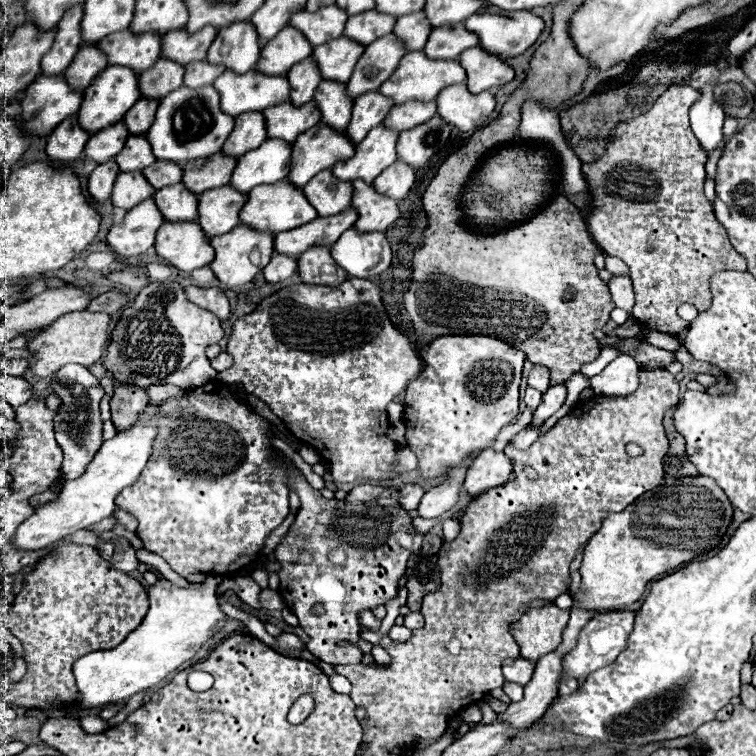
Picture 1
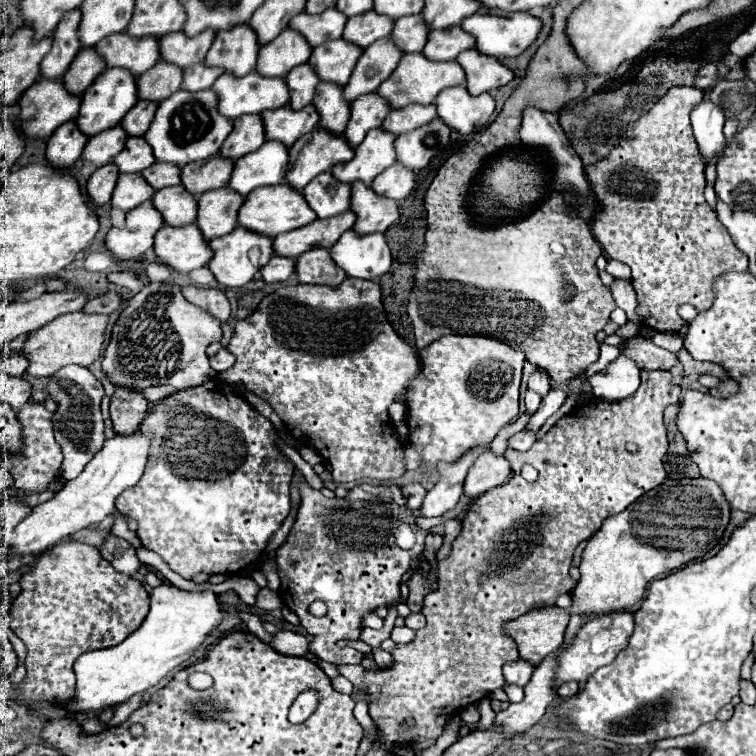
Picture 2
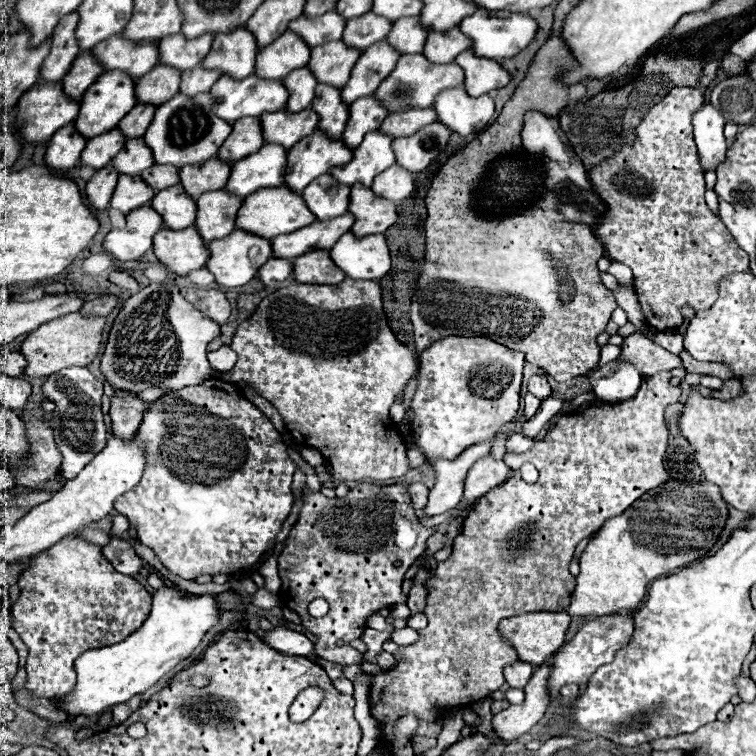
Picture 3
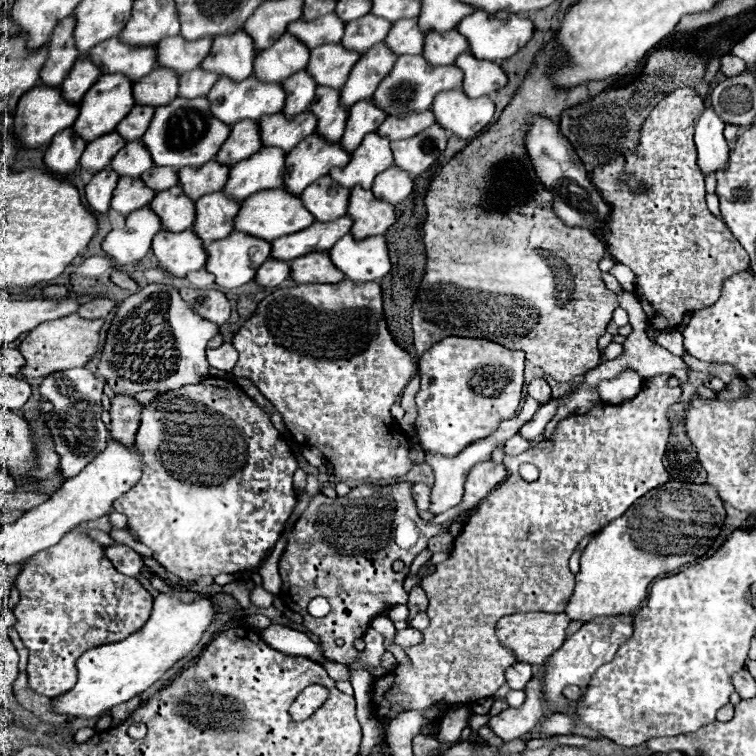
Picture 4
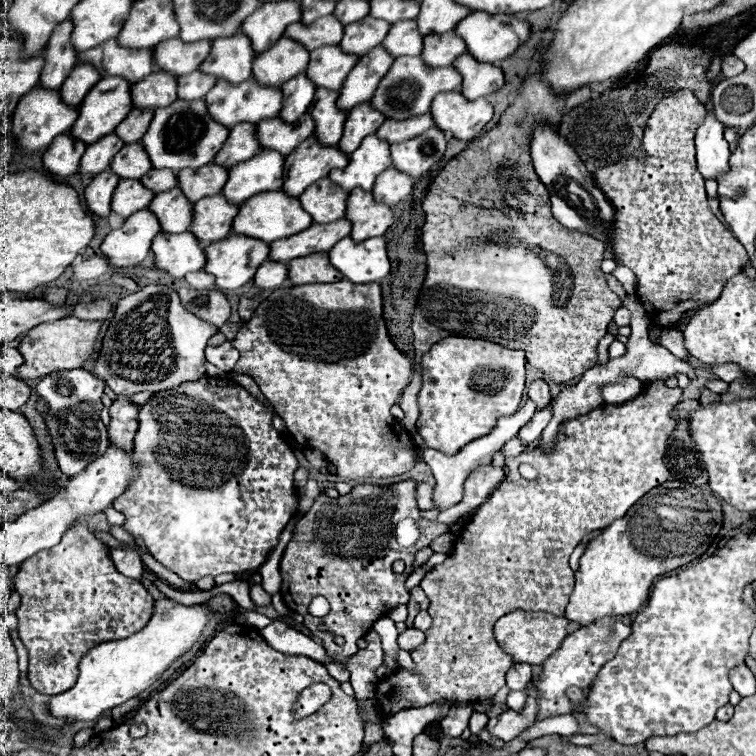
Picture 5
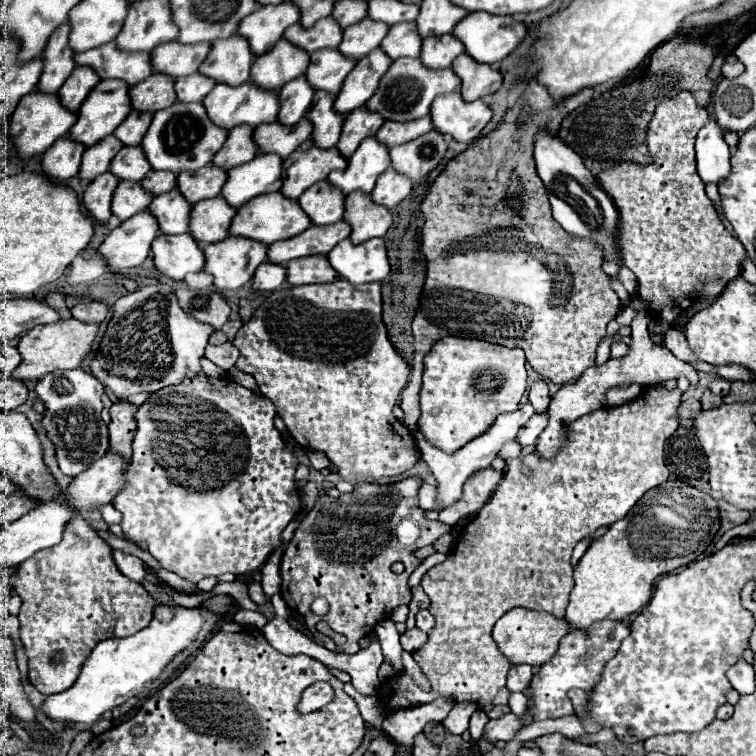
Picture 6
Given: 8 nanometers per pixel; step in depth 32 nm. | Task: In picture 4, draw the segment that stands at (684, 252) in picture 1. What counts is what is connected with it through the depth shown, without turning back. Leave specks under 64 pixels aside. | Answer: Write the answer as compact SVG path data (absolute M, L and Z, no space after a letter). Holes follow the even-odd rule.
M678 88L674 90L670 96L666 96L646 118L642 130L640 130L640 144L636 148L634 154L622 154L620 158L616 158L614 162L610 162L608 166L598 166L596 170L592 170L592 182L594 186L604 194L606 202L612 206L612 218L610 218L610 226L604 228L604 242L608 244L610 254L614 256L616 262L632 268L632 272L636 274L636 296L642 302L644 312L648 314L648 320L654 328L658 330L668 330L674 328L676 324L682 322L682 316L686 310L700 310L706 306L712 306L718 298L720 298L720 288L724 284L726 278L748 270L748 254L746 250L738 244L738 240L732 236L732 232L726 228L726 224L722 220L718 220L706 206L706 190L704 190L704 176L700 174L700 168L696 164L696 146L694 146L694 122L696 118L704 112L704 102L700 100L700 96L692 90L692 88Z

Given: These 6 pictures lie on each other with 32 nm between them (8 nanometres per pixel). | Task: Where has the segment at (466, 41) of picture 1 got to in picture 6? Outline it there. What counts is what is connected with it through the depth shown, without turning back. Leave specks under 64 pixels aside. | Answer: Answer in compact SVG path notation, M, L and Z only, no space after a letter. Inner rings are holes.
M448 34L448 38L424 38L422 40L420 60L430 70L450 68L454 58L458 58L460 54L464 54L464 48L460 42L456 42L456 38L452 38L452 34Z

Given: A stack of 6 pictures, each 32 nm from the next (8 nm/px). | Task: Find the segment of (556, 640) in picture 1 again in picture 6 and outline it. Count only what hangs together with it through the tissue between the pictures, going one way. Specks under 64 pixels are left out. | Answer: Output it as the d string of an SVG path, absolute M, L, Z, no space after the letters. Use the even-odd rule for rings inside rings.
M512 608L506 612L494 626L494 642L498 644L502 656L508 658L512 666L530 664L530 666L544 666L558 648L558 642L568 634L568 622L558 620L548 612L542 610L526 610L526 608Z

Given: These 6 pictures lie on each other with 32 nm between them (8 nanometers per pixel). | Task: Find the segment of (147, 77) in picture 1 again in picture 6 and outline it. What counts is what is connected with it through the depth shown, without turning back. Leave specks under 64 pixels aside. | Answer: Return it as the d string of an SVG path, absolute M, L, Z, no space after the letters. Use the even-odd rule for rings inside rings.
M154 74L152 78L148 78L148 82L140 82L140 86L132 86L130 102L132 102L132 110L150 112L150 114L170 108L176 102L172 78Z

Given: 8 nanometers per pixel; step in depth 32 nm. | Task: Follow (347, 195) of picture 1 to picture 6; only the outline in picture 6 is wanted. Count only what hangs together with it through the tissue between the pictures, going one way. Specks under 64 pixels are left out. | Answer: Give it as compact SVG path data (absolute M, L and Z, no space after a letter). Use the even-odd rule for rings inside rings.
M318 182L298 198L300 208L310 216L314 226L336 224L344 216L344 194L332 190L328 182Z

